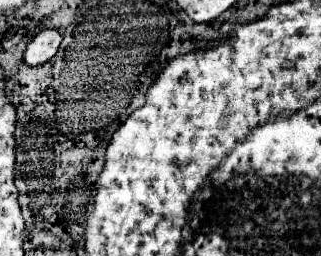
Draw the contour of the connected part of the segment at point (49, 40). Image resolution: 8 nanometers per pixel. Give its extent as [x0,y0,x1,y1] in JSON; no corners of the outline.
[25,29,61,67]

